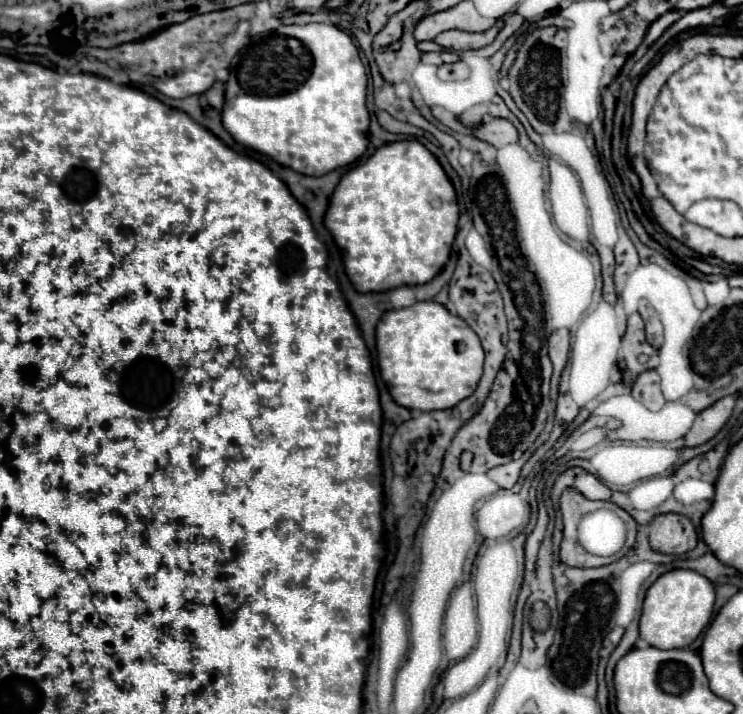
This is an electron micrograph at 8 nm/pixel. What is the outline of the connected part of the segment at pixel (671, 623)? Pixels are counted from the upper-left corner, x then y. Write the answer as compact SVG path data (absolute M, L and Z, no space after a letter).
M676 568L662 574L646 592L640 618L640 638L654 648L664 650L690 646L710 624L714 612L714 598L714 584L696 570Z

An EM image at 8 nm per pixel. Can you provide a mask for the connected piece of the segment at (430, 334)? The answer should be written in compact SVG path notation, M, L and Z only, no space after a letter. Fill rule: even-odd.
M434 300L388 310L376 328L378 368L396 404L410 410L446 410L468 398L484 366L484 348L476 332Z

